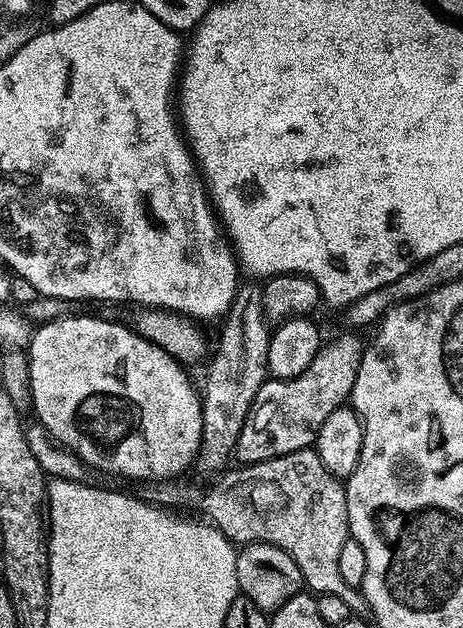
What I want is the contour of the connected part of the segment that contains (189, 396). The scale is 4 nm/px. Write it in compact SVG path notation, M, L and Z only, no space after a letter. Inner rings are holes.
M66 314L57 317L56 320L46 320L32 333L27 347L30 364L30 393L33 395L32 411L36 419L45 427L54 440L59 444L77 452L83 462L95 466L101 472L107 472L110 476L124 476L130 480L172 480L180 477L180 472L185 472L196 461L198 452L201 451L201 399L193 390L188 376L181 368L182 365L176 357L153 344L144 335L132 332L121 324L112 324L109 320L100 320L97 316L73 316Z

